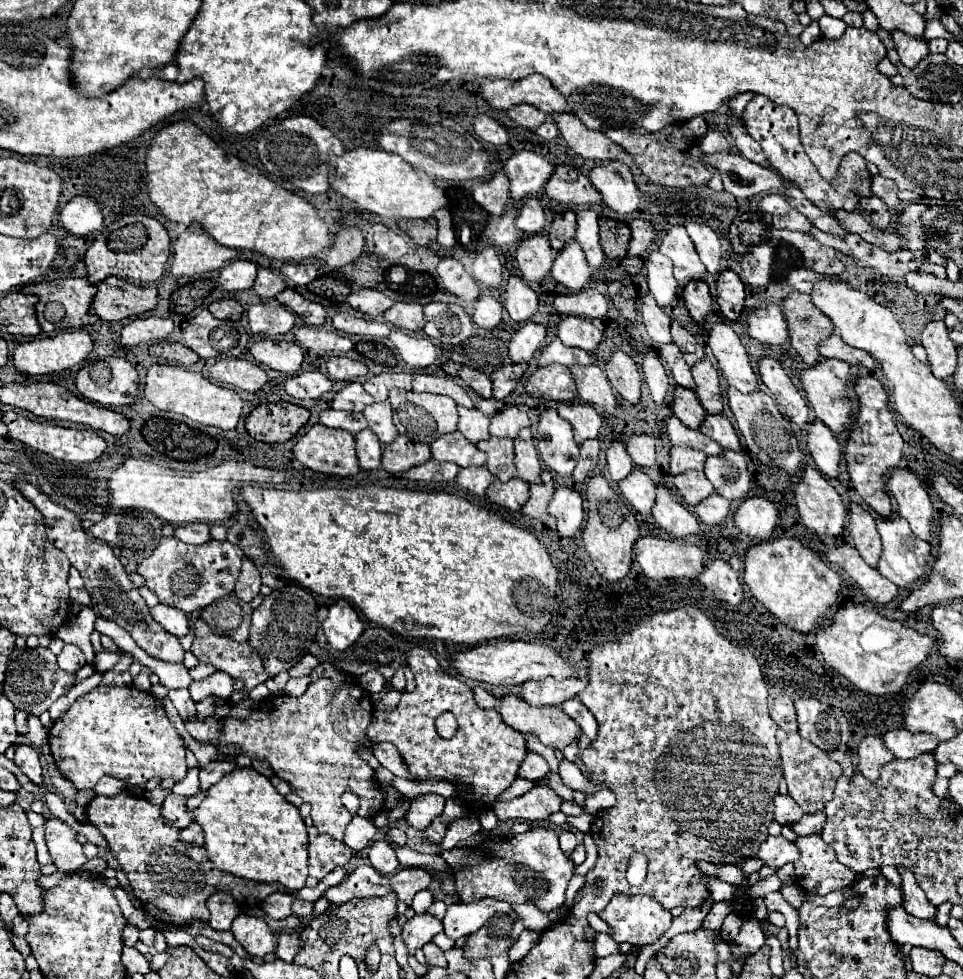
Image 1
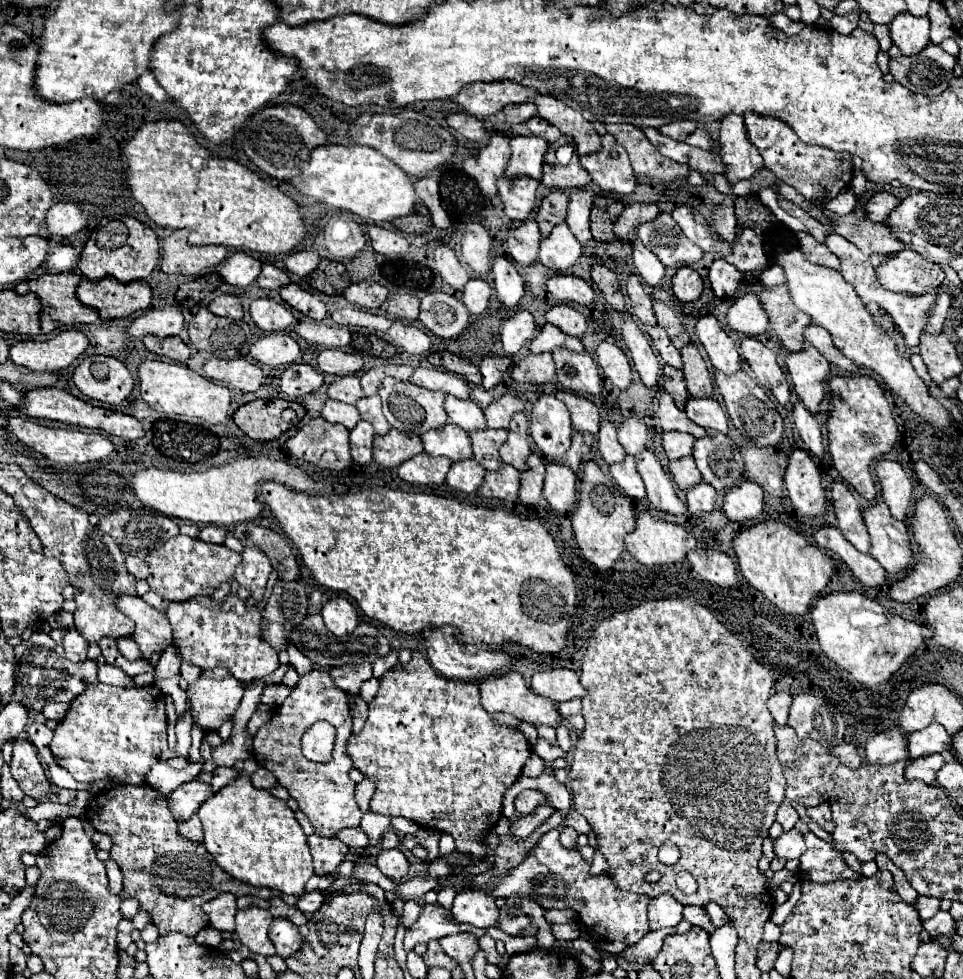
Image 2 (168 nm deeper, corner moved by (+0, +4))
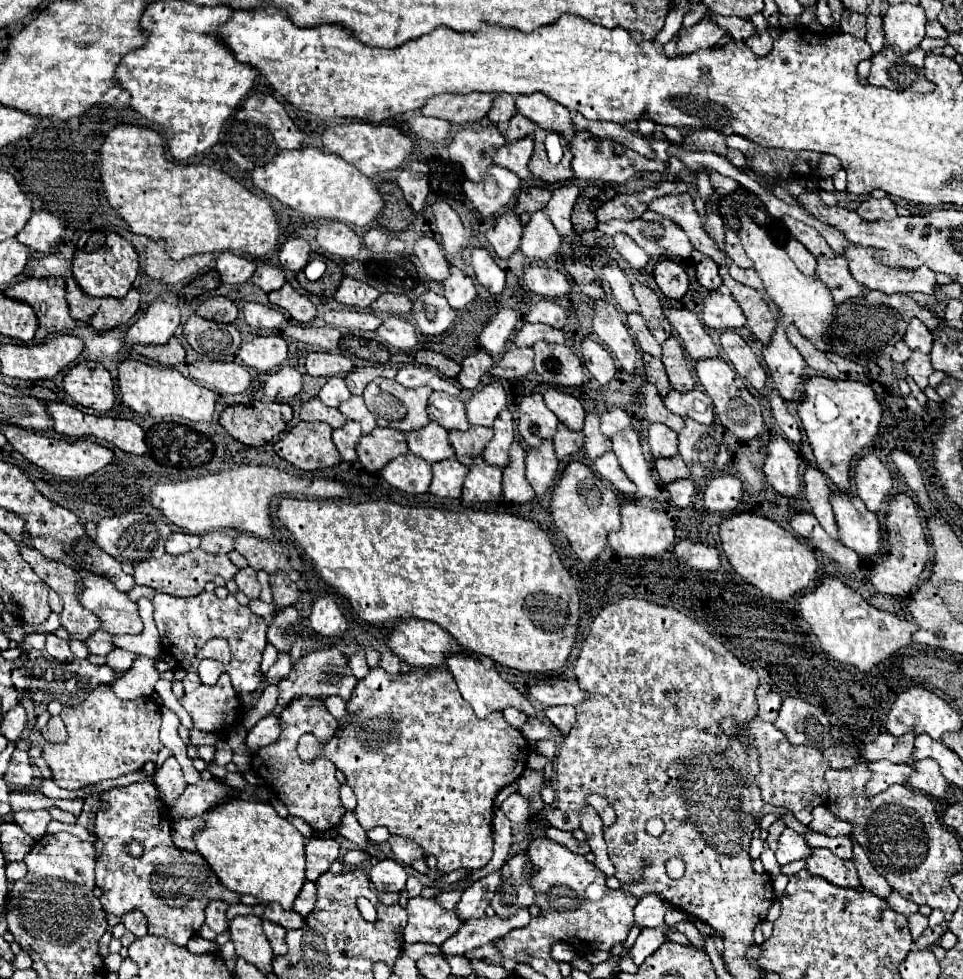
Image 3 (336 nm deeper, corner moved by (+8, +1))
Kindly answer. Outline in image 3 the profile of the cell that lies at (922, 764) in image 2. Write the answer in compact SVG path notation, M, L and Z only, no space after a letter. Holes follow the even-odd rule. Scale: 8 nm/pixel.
M874 761L868 765L874 773L872 779L866 783L866 793L872 797L880 791L886 791L894 783L908 783L908 775L912 775L912 765L896 765L888 761Z

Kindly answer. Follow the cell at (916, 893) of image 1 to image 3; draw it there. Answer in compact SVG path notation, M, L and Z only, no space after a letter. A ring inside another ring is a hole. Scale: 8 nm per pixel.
M854 845L854 863L858 869L858 877L862 881L862 887L870 889L872 893L876 893L882 899L888 899L888 893L892 893L892 887L888 885L888 881L882 875L876 873L876 869L866 859L866 853L860 845Z

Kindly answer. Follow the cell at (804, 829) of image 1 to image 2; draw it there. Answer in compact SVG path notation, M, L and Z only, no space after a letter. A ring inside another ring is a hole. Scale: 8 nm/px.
M824 802L824 804L820 804L820 806L816 806L816 808L808 808L808 816L820 826L820 828L824 828L826 832L834 832L834 820L832 820L832 814L830 814L830 804L828 802Z

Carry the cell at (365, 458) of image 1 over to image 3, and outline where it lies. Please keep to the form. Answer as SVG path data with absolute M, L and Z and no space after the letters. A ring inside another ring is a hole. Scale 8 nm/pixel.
M348 421L344 427L332 431L332 439L344 461L356 461L356 443L360 441L360 423Z

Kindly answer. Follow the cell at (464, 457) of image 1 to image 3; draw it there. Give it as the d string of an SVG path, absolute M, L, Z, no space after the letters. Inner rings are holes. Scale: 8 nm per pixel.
M430 421L426 427L418 431L406 433L408 447L414 455L426 459L428 463L438 463L454 457L454 447L450 445L450 431Z

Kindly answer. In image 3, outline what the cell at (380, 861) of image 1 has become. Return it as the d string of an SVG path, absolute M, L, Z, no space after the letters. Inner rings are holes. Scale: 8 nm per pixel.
M382 859L370 869L370 881L378 891L396 891L400 893L406 885L406 869L394 859Z

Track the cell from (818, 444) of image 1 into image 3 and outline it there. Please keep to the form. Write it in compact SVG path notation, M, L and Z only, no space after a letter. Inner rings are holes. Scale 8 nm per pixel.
M776 389L770 391L770 407L772 407L772 415L780 427L780 431L784 433L784 437L790 441L790 443L796 443L800 445L802 441L802 431L800 431L800 423L796 417L790 415L788 407L786 407L786 401L780 399L780 393Z

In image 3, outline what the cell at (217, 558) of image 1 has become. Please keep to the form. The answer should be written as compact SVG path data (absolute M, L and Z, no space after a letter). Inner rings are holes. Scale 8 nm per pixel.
M186 553L180 555L178 559L170 559L168 555L164 555L162 559L148 559L148 561L140 561L134 567L134 579L138 585L148 585L160 593L168 593L168 595L180 595L180 597L190 597L190 595L198 595L204 591L204 585L208 581L212 581L216 575L224 577L226 581L230 581L238 567L228 559L228 555L210 555L210 553Z

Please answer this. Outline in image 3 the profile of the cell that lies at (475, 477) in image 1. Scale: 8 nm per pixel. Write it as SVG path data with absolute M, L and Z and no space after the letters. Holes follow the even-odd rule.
M446 459L446 461L434 463L430 493L438 497L460 497L468 471L470 469L464 467L458 459Z

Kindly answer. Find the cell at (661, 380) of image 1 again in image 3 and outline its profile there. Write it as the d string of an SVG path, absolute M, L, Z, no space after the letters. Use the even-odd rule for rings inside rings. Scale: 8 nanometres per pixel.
M596 301L596 313L594 313L594 333L598 339L616 355L622 369L628 373L636 371L636 343L632 335L628 333L628 327L624 325L622 313L608 301Z

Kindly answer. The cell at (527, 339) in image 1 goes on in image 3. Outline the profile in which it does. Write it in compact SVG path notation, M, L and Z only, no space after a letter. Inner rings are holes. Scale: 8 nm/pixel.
M500 309L490 323L484 327L484 331L480 333L480 347L484 351L488 351L490 355L498 355L504 353L504 349L508 347L508 341L512 337L512 333L516 331L520 321L520 315L512 309Z

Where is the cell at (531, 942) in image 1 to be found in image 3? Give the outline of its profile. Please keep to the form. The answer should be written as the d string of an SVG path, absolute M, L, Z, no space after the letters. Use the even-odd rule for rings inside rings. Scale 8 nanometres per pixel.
M412 897L406 905L408 925L404 943L434 943L442 945L460 929L460 919L454 911L442 909L434 899Z

